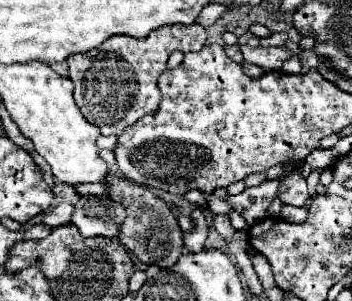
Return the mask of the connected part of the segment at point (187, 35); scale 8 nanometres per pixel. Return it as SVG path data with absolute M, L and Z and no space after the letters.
M174 24L168 28L158 28L156 32L152 32L148 38L144 40L132 40L128 36L114 36L108 38L106 42L102 42L100 46L92 48L90 52L84 54L76 54L68 58L68 66L70 66L70 80L74 82L74 100L80 108L80 112L86 116L86 120L94 126L100 128L100 132L104 136L120 136L120 132L124 128L128 128L130 124L134 124L138 118L146 116L146 114L156 114L158 106L160 106L160 90L158 90L158 78L160 74L166 70L166 60L174 50L182 50L182 52L194 52L200 50L206 44L206 32L200 24L194 26L182 26L182 24Z

